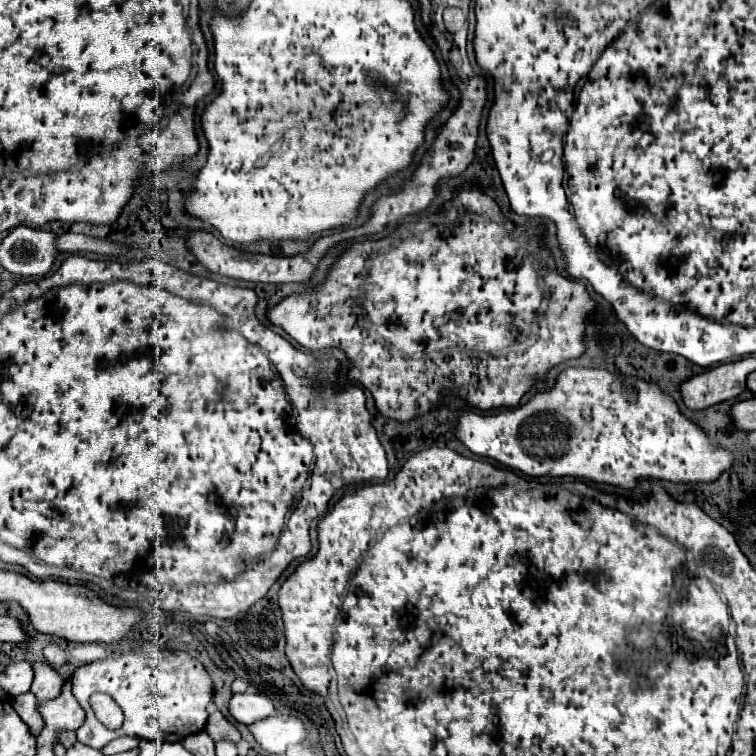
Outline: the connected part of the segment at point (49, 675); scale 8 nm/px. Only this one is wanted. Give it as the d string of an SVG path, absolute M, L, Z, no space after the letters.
M34 662L32 668L34 668L34 682L32 682L30 692L34 692L38 700L56 698L60 694L62 682L64 682L62 676L54 668L50 668L48 664L42 664L42 662Z

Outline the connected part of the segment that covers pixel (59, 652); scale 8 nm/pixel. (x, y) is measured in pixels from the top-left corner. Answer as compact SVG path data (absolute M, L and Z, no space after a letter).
M52 642L52 644L48 644L44 648L44 656L46 656L46 660L50 664L58 664L58 666L64 664L64 648L60 644L56 644L56 642Z

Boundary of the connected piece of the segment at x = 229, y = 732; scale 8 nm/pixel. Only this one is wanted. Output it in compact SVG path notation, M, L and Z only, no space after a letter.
M212 704L210 706L210 718L208 718L208 724L204 728L214 740L222 740L222 738L228 738L232 742L238 742L240 740L240 732L222 716L222 712Z

